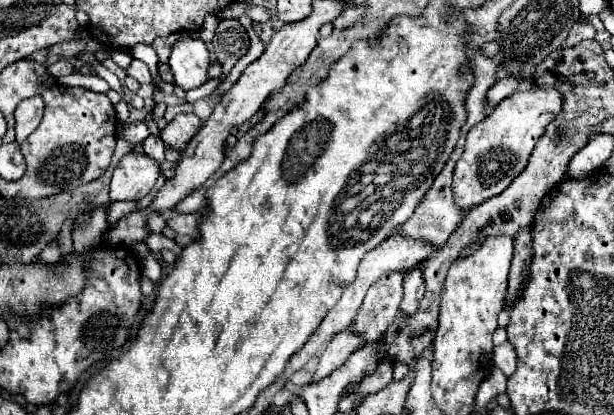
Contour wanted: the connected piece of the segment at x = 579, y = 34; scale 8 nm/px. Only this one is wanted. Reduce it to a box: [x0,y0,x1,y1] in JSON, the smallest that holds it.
[563,23,595,45]

